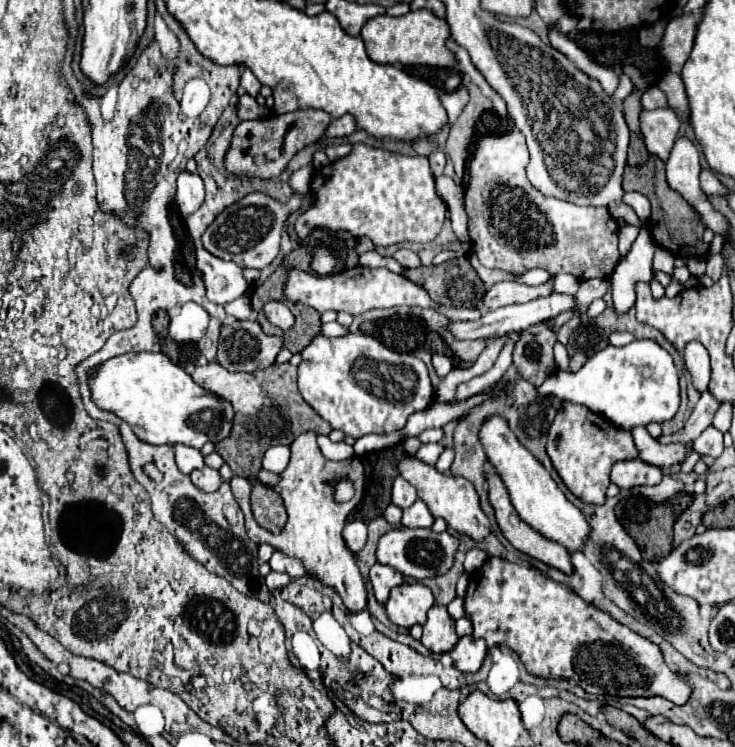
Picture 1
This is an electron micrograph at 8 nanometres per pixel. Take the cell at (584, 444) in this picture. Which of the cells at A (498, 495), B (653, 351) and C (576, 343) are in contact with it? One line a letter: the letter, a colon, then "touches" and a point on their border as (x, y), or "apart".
A: apart
B: touches (598, 414)
C: apart

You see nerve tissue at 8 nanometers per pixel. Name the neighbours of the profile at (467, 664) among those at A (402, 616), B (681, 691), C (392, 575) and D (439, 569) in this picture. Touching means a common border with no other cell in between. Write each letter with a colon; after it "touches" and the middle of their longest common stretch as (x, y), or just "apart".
A: apart
B: touches (480, 638)
C: apart
D: apart

